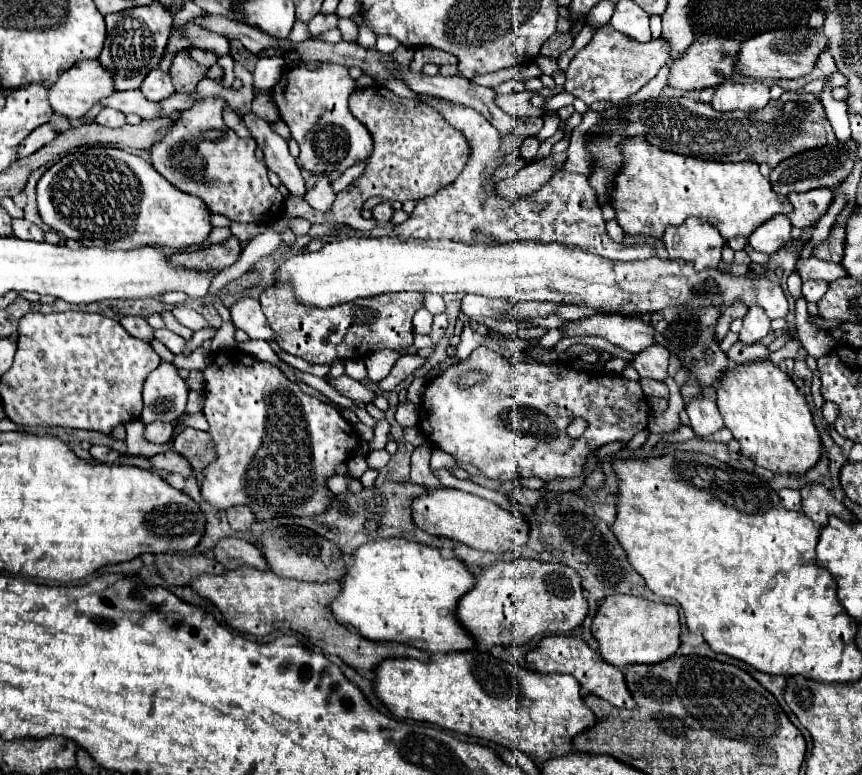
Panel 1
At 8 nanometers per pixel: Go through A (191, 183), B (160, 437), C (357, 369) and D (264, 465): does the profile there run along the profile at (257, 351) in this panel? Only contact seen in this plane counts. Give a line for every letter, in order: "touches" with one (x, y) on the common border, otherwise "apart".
A: apart
B: apart
C: apart
D: touches (255, 357)

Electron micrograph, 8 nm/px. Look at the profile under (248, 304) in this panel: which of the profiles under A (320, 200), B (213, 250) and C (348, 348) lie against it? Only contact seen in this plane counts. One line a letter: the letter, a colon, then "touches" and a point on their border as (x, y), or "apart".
A: apart
B: apart
C: touches (267, 319)

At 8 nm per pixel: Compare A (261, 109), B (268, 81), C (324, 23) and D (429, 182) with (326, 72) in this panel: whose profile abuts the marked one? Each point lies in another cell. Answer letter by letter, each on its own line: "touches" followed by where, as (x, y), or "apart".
A: touches (275, 106)
B: touches (280, 77)
C: apart
D: touches (361, 123)

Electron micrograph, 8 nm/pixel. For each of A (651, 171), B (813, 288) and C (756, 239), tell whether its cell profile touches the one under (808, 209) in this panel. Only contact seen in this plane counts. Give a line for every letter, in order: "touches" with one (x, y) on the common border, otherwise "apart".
A: touches (790, 204)
B: apart
C: touches (789, 220)

